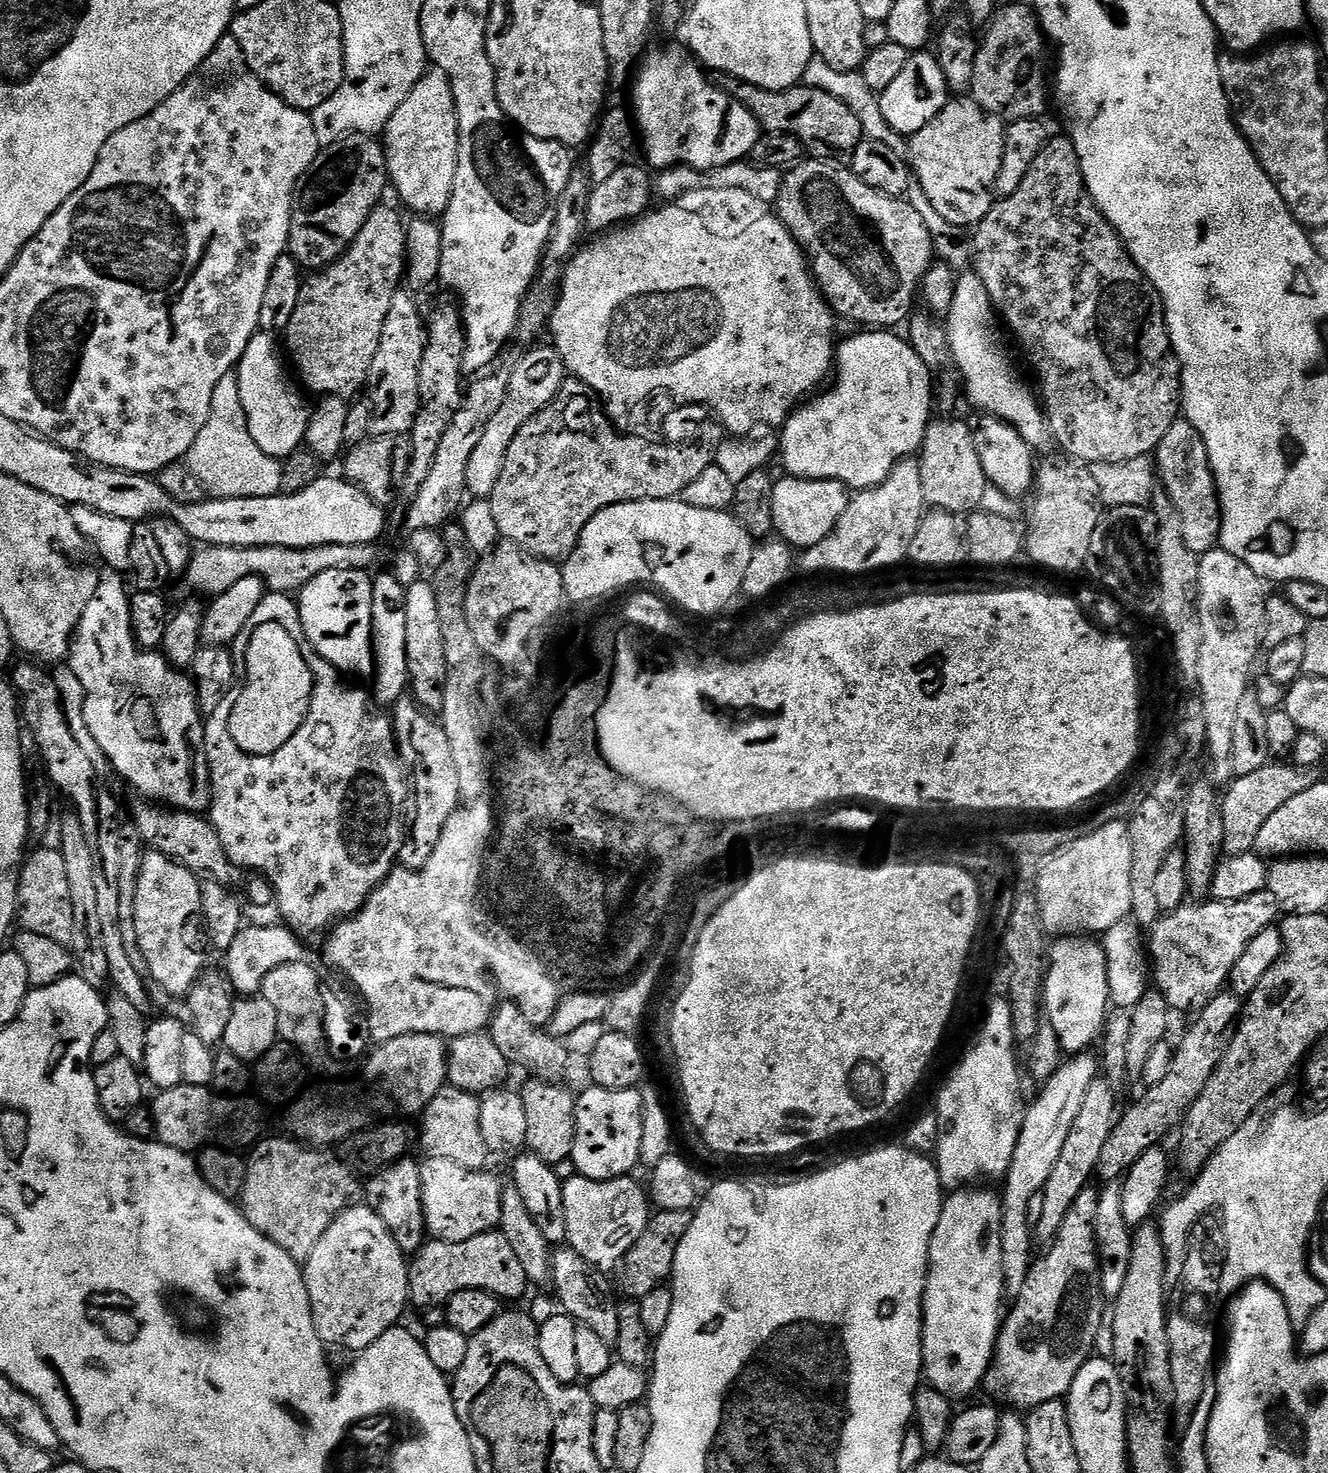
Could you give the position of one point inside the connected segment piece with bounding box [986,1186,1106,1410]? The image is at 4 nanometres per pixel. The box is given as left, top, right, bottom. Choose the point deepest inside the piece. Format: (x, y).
(1051, 1331)

